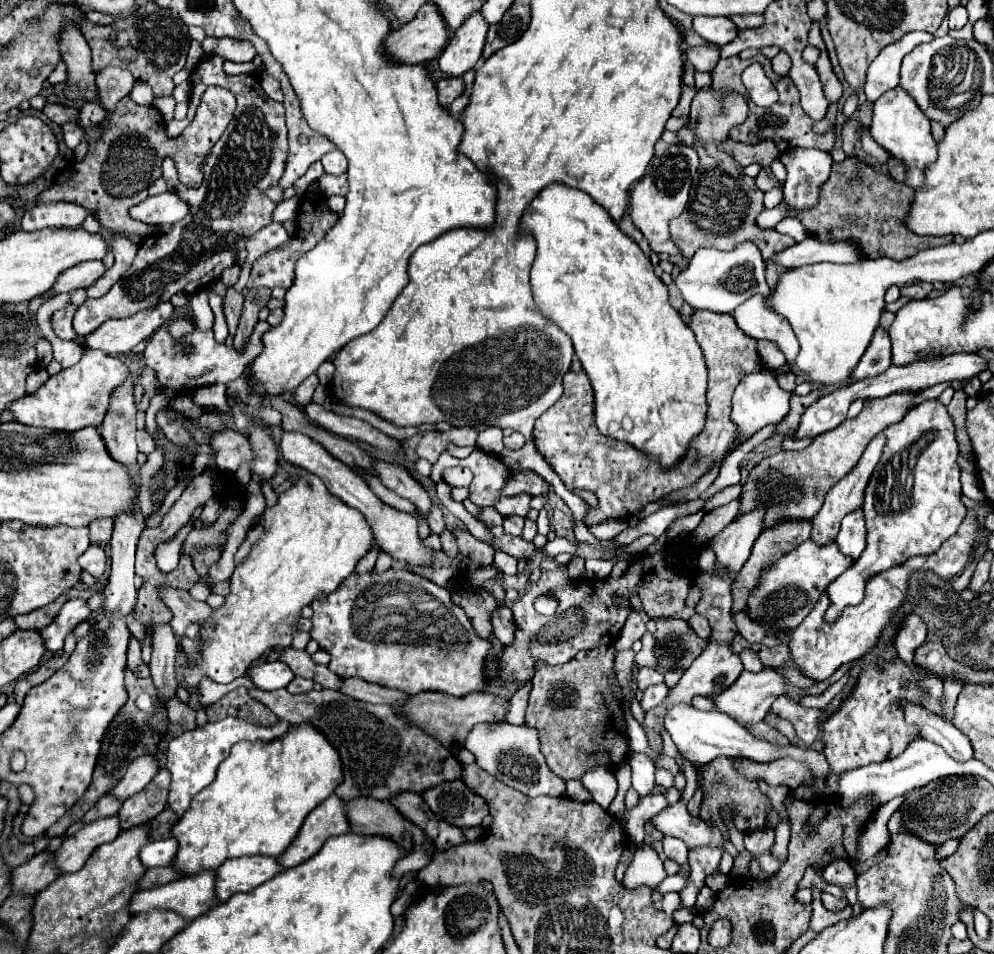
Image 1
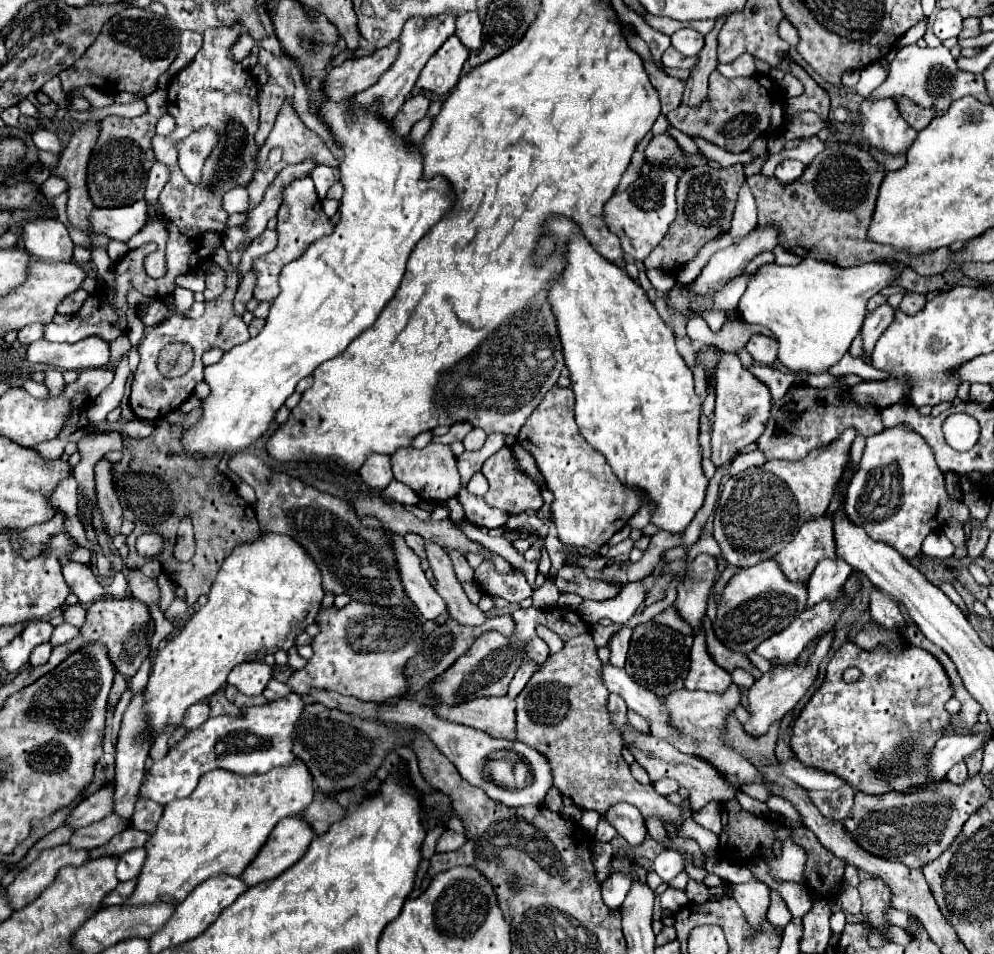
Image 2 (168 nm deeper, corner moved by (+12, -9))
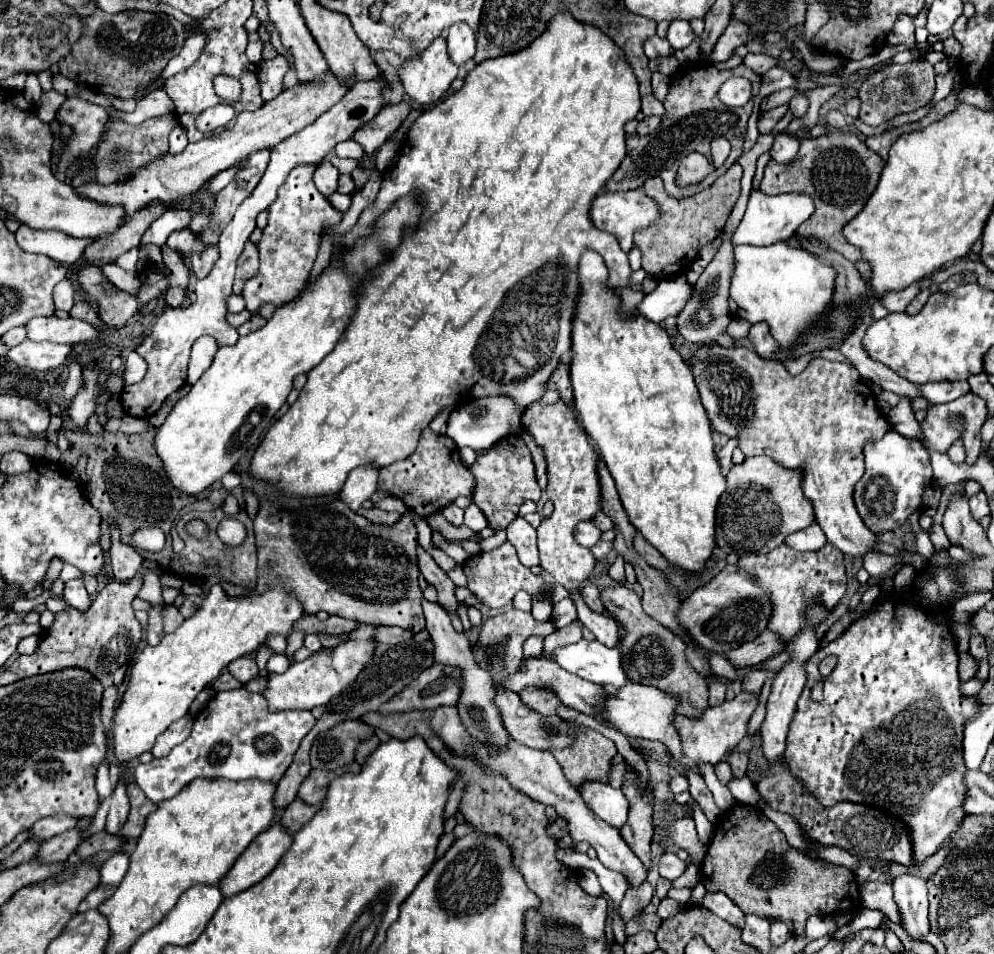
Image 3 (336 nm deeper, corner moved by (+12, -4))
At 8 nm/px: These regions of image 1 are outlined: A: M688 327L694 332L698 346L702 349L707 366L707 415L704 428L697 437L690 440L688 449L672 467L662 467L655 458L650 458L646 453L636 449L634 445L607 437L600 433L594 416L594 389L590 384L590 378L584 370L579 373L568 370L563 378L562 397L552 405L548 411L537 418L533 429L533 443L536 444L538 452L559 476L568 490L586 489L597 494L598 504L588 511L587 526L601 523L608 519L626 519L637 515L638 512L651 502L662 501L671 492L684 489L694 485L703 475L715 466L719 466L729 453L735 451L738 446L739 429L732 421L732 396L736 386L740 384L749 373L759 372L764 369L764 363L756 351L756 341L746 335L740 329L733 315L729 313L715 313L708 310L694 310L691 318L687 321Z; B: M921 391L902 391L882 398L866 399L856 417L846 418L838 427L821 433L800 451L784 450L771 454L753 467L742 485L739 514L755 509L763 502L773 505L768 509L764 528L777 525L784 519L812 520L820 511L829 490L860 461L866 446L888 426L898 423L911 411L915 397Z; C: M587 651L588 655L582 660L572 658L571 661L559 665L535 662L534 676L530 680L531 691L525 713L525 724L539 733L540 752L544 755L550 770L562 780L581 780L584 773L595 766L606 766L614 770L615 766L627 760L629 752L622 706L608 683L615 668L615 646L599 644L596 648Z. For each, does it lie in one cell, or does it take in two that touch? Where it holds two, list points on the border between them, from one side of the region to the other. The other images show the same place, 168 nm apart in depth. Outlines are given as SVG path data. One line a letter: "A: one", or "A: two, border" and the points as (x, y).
A: one
B: one
C: one

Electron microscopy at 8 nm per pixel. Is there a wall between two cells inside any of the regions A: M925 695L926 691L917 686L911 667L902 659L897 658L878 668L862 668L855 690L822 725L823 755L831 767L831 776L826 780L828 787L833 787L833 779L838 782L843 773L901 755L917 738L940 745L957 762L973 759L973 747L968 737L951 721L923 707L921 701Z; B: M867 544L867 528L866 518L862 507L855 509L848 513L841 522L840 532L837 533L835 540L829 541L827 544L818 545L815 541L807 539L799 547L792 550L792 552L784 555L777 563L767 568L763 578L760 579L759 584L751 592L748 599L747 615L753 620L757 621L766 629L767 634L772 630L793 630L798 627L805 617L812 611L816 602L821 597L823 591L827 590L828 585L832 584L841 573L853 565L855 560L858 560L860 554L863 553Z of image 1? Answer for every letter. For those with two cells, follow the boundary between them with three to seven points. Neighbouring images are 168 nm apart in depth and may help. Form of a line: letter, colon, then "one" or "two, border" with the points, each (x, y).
A: two, border (920, 704), (906, 699), (902, 699), (898, 703), (903, 720), (916, 729), (919, 737)
B: two, border (835, 540), (845, 554), (855, 559)

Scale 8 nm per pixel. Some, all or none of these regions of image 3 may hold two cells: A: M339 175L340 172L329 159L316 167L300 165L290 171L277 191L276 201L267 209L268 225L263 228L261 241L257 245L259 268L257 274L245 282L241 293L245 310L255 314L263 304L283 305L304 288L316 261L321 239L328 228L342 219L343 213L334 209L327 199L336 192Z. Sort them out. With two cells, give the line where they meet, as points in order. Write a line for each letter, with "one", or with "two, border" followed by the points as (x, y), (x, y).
A: two, border (316, 167), (312, 174), (313, 183), (326, 198)

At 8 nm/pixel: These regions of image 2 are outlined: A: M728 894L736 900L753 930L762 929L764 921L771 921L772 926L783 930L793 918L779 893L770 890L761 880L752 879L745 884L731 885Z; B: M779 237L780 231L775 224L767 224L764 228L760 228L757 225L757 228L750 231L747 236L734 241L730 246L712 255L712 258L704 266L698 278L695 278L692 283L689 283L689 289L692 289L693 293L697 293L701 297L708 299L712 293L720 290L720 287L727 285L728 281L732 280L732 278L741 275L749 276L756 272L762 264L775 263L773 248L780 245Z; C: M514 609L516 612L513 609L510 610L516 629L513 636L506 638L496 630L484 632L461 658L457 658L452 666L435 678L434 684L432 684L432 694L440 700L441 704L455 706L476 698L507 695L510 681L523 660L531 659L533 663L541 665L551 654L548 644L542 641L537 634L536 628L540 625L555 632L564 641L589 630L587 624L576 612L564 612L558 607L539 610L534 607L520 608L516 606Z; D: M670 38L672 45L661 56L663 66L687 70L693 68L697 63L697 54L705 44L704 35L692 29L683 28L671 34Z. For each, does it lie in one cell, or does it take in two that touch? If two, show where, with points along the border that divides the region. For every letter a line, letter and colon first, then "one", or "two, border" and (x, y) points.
A: two, border (771, 890), (766, 910), (767, 920)
B: two, border (772, 251), (761, 251), (758, 253), (745, 266), (742, 274)
C: one
D: two, border (671, 46), (680, 53), (696, 57)

